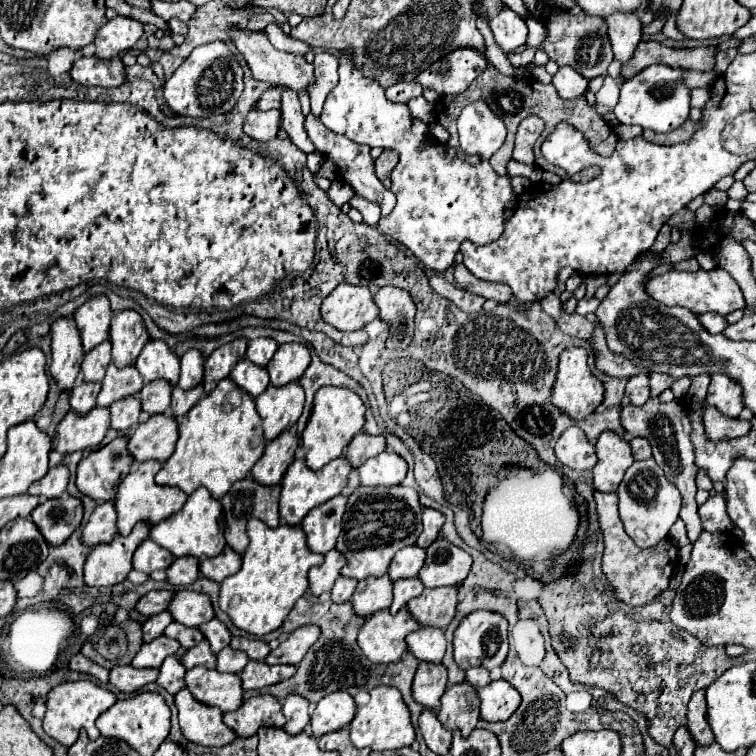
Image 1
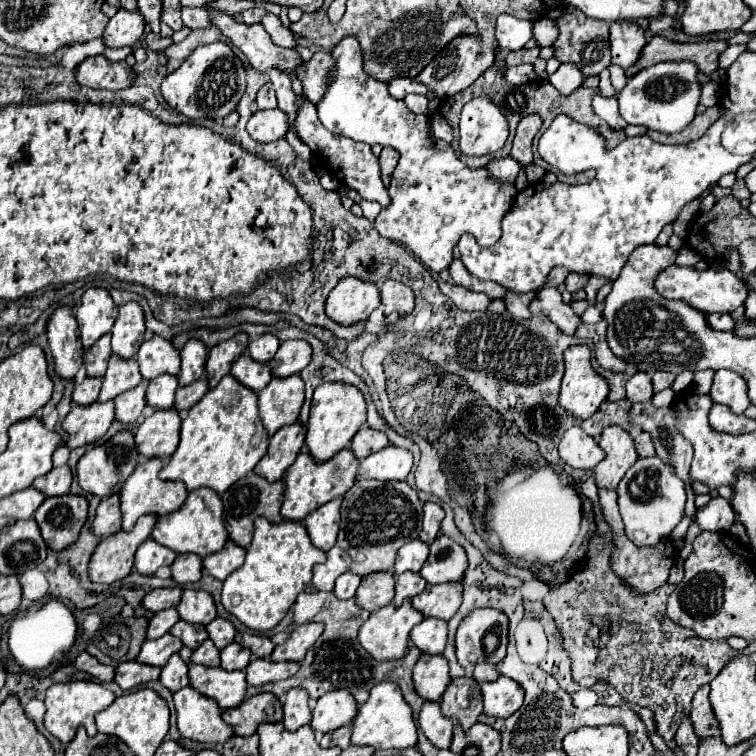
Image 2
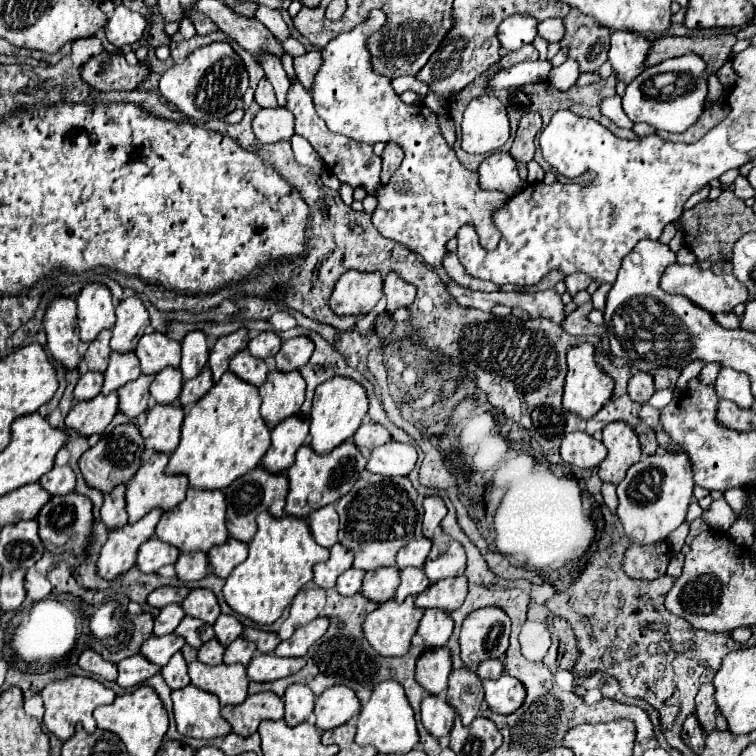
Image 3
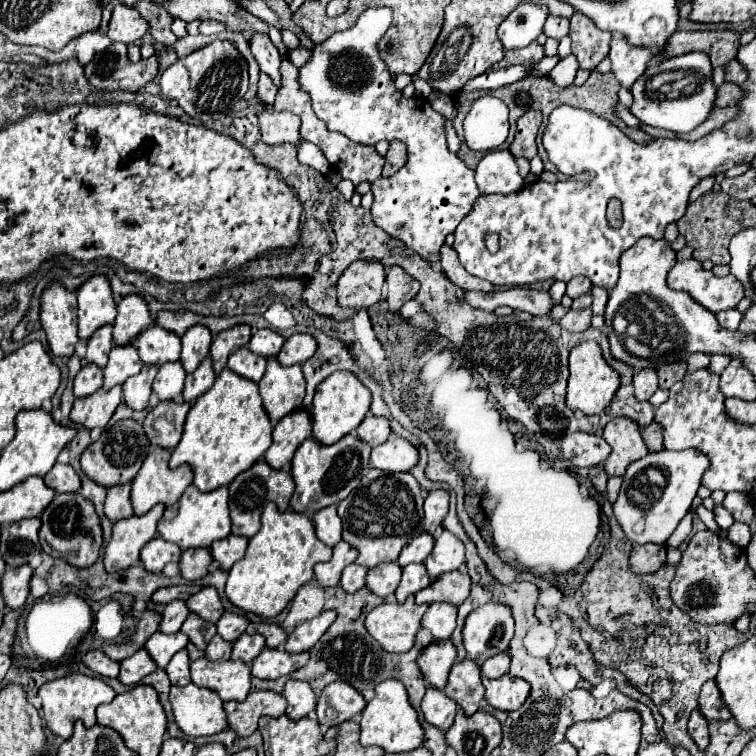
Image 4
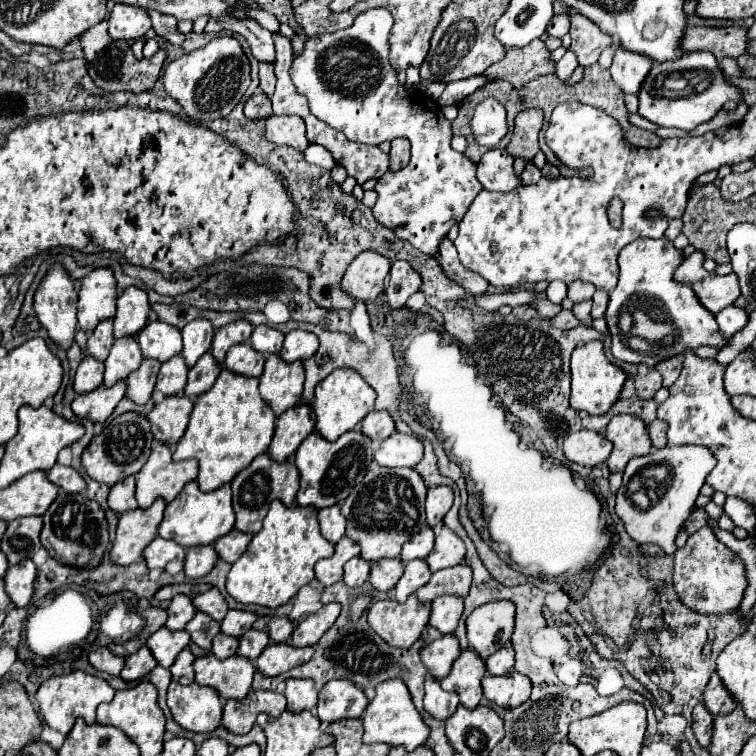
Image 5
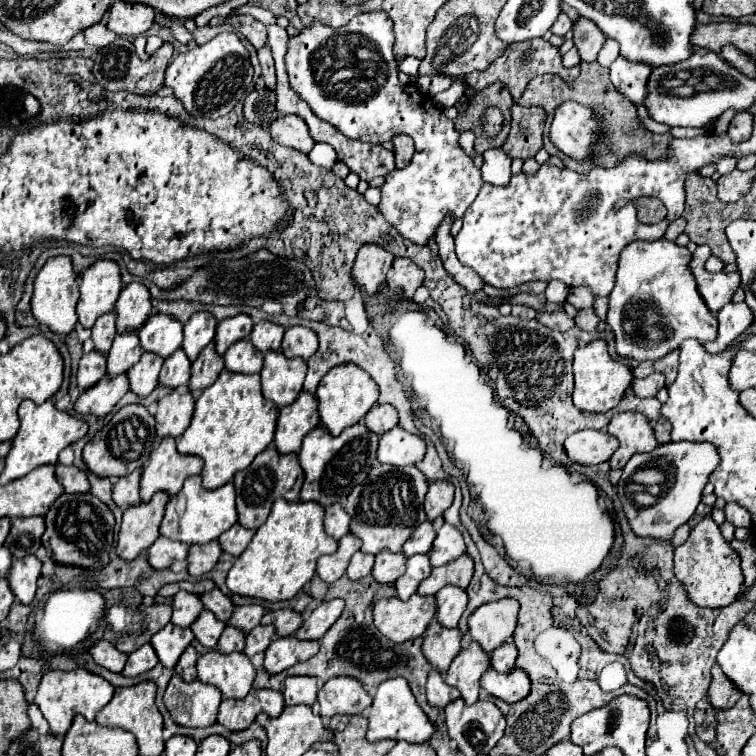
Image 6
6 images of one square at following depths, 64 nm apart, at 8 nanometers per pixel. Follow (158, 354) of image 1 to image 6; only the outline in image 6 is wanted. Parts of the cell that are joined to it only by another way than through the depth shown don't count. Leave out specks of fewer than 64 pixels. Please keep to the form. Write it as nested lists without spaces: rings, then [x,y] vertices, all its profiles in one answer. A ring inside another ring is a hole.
[[[150,314],[142,328],[138,328],[138,338],[144,350],[168,358],[182,346],[182,328],[184,324],[170,314]]]

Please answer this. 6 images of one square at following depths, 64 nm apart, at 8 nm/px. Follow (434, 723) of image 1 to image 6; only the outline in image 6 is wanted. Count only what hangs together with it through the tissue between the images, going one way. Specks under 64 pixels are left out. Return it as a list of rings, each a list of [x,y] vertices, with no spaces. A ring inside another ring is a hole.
[[[430,670],[428,682],[426,682],[426,696],[428,696],[428,702],[430,702],[432,706],[444,708],[448,702],[460,698],[460,690],[448,686],[448,684],[444,682],[444,674],[442,674],[442,672]]]

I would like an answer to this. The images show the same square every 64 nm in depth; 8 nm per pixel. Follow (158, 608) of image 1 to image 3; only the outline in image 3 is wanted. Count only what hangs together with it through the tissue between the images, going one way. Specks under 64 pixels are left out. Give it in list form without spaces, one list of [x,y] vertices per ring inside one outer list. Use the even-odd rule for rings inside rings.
[[[164,586],[164,588],[154,590],[148,596],[148,604],[154,608],[164,608],[168,604],[182,604],[182,600],[188,596],[188,592],[190,592],[190,588],[186,588],[186,586],[182,586],[182,588]]]

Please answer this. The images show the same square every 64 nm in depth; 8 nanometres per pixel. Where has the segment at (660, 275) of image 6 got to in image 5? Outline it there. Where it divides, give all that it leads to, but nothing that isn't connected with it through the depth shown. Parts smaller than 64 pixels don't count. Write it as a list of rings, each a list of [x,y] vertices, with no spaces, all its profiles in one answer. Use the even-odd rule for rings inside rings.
[[[640,238],[628,244],[620,256],[620,276],[618,286],[610,292],[610,302],[606,310],[606,322],[608,330],[612,334],[612,354],[616,360],[632,362],[632,364],[650,364],[654,366],[660,360],[672,358],[676,354],[682,354],[684,350],[694,350],[702,344],[710,346],[726,346],[728,342],[720,336],[716,318],[712,312],[708,312],[698,296],[692,292],[690,284],[674,280],[676,268],[684,262],[684,252],[674,248],[674,244],[666,238]],[[646,314],[654,324],[662,324],[662,338],[656,338],[650,344],[650,354],[636,352],[630,348],[628,340],[634,336],[632,328],[636,326],[636,316]]]

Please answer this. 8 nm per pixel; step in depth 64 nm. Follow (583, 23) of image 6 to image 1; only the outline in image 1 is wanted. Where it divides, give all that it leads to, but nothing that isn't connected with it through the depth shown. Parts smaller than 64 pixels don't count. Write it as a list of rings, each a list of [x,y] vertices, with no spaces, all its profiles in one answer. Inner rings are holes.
[[[556,10],[546,18],[548,36],[542,44],[542,50],[548,52],[550,60],[554,60],[558,66],[572,66],[576,72],[580,72],[584,78],[596,78],[606,74],[608,64],[612,62],[612,50],[610,40],[606,34],[606,22],[600,18],[592,18],[582,14],[568,14],[564,10]]]

